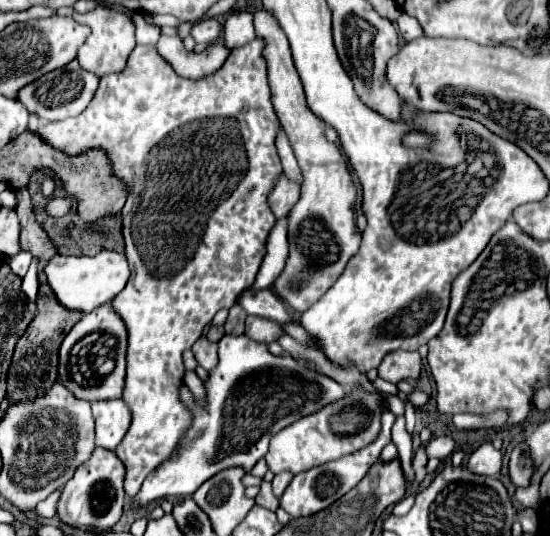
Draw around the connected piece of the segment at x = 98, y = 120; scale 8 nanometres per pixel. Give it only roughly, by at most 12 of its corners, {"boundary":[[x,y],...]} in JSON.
{"boundary":[[265,42],[155,46],[37,136],[129,188],[125,494],[191,348],[255,282],[281,174]]}

